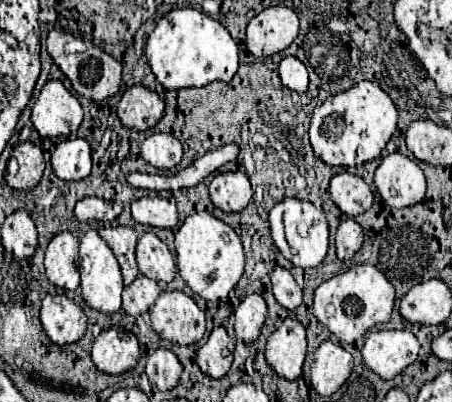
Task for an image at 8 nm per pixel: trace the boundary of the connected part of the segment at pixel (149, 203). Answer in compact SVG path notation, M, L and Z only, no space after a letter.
M142 197L132 203L132 219L150 227L172 229L178 223L176 205L162 197Z

